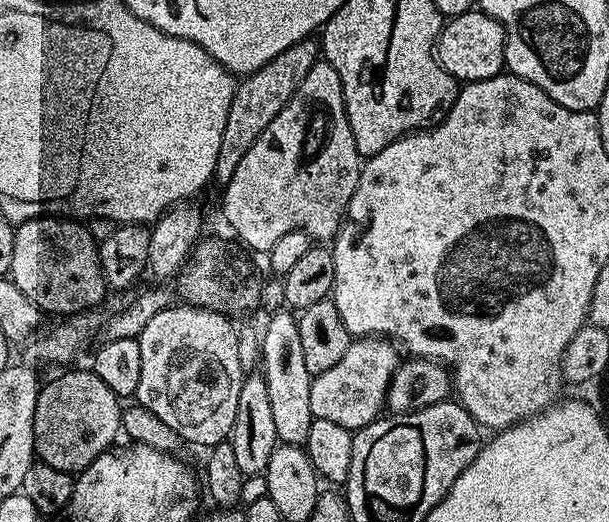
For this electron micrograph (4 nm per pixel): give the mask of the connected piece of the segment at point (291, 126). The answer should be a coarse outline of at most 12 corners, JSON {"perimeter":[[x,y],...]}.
{"perimeter":[[316,62],[221,192],[269,253],[333,240],[362,164],[340,73]]}

